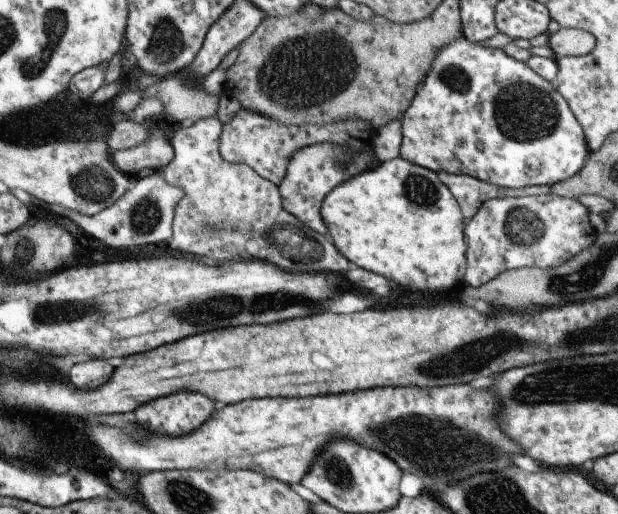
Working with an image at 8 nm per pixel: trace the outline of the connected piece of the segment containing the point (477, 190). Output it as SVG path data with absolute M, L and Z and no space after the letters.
M439 172L439 181L451 192L459 204L465 221L470 220L479 206L491 198L503 198L516 195L541 195L550 193L547 186L527 186L524 188L506 188L496 186L467 174L448 174Z

